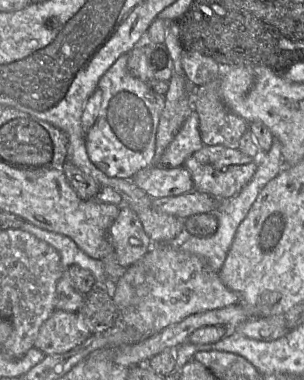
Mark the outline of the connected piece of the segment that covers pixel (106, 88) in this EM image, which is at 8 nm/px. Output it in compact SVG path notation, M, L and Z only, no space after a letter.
M129 54L121 55L99 80L102 103L94 125L86 134L86 149L92 163L106 175L130 180L140 170L154 165L156 136L165 96L154 92L148 82L129 73L128 58Z

